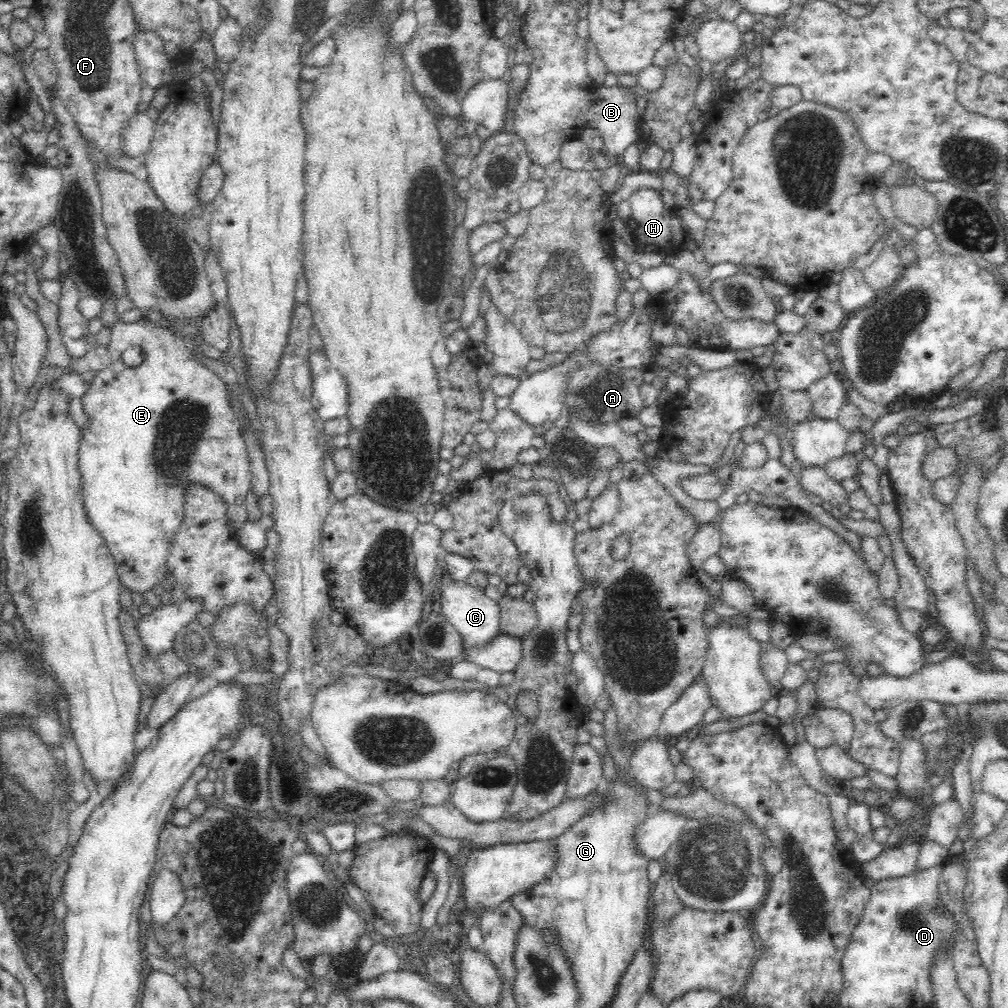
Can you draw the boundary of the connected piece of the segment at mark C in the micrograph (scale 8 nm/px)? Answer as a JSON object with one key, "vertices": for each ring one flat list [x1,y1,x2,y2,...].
{"vertices":[[452,580,442,586,438,597,440,598,440,612,448,617,448,621,462,635,464,649,484,644,501,632,499,629,499,604,486,596,482,587,469,584,467,580]]}

